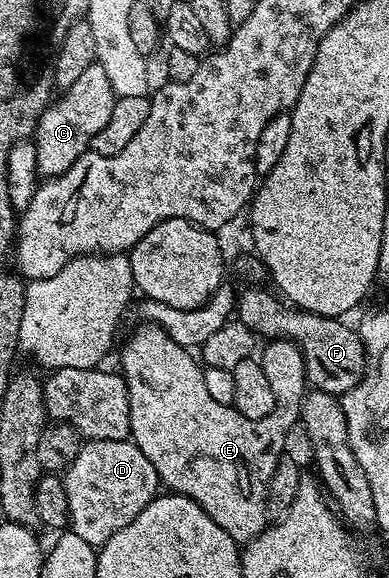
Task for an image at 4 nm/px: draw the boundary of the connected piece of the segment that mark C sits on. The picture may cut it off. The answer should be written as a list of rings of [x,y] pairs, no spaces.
[[[98,64],[85,69],[74,84],[61,91],[60,96],[62,98],[55,97],[39,116],[32,135],[39,175],[47,179],[59,178],[68,172],[68,168],[72,168],[72,164],[76,164],[76,160],[90,150],[92,136],[96,136],[96,132],[104,128],[108,116],[112,116],[116,97],[107,73]]]

